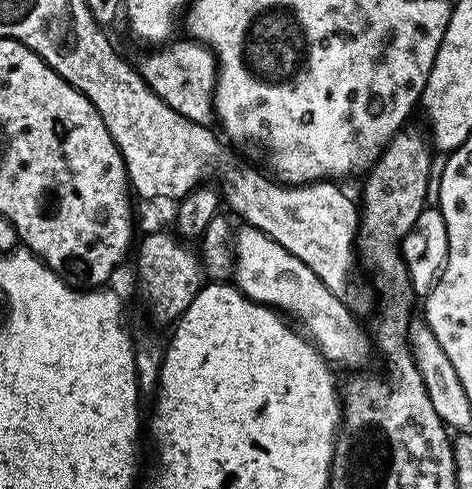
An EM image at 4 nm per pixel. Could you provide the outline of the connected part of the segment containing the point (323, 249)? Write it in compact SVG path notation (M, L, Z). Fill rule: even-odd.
M255 169L229 170L227 195L225 191L226 207L228 205L240 213L248 226L264 232L270 240L275 240L297 259L301 259L352 313L370 314L373 309L372 290L362 289L351 282L355 277L355 265L357 269L360 210L356 202L354 205L350 195L338 189L334 180L284 187L266 172L263 173Z

